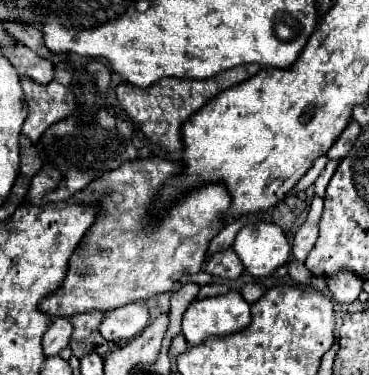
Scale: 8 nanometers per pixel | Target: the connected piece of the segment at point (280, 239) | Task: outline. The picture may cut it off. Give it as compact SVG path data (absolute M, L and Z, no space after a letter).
M271 222L245 224L233 242L233 250L241 258L245 270L255 278L271 276L277 268L287 264L291 254L287 236Z

